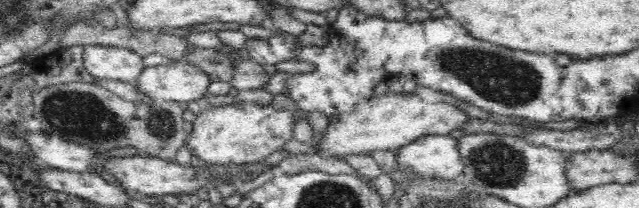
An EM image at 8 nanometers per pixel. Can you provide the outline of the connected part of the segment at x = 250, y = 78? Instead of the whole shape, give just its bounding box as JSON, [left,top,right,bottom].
[213,42,270,90]

